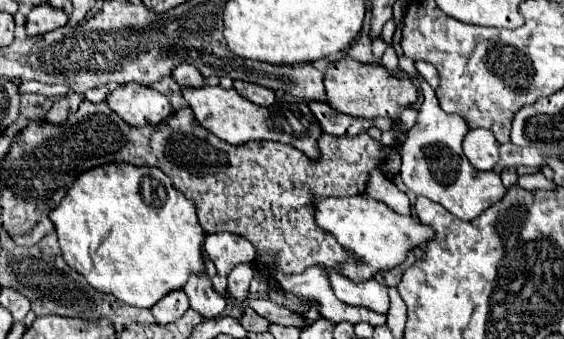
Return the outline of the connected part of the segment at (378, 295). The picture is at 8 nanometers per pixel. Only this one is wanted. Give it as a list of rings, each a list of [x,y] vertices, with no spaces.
[[[327,269],[327,275],[331,279],[331,287],[333,293],[349,303],[349,305],[361,305],[367,307],[375,313],[383,313],[387,315],[389,311],[389,297],[387,297],[387,285],[383,285],[377,279],[371,279],[367,283],[355,285],[355,283],[347,283],[347,279],[343,279],[341,275],[335,275],[335,269]]]

